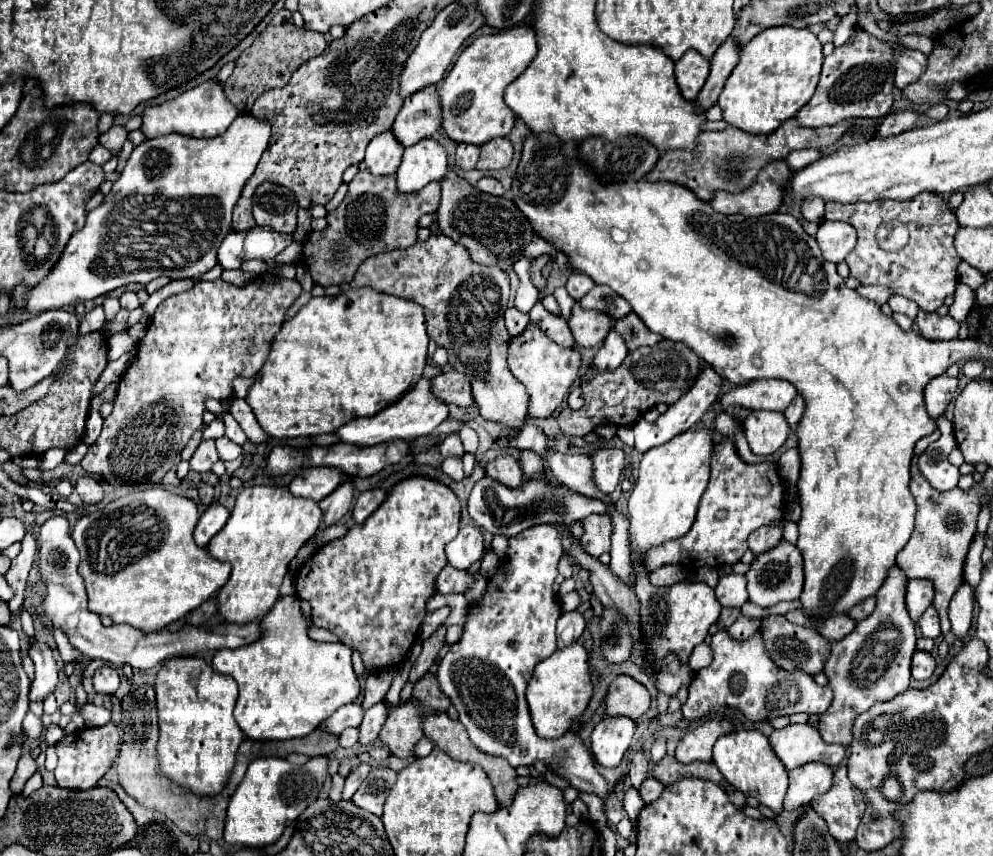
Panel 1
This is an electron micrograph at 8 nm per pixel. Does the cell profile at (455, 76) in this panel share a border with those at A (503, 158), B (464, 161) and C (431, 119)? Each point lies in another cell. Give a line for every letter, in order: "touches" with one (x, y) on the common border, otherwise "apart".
A: touches (492, 138)
B: touches (469, 143)
C: touches (441, 107)

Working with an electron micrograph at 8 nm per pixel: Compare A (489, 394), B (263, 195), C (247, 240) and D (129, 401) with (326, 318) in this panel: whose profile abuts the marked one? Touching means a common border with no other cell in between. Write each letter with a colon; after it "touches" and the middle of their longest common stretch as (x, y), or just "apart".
A: touches (400, 297)
B: apart
C: apart
D: touches (268, 349)

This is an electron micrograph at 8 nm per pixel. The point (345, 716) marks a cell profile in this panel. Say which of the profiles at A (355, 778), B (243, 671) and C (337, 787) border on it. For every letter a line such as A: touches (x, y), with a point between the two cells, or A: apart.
A: apart
B: touches (336, 710)
C: apart

